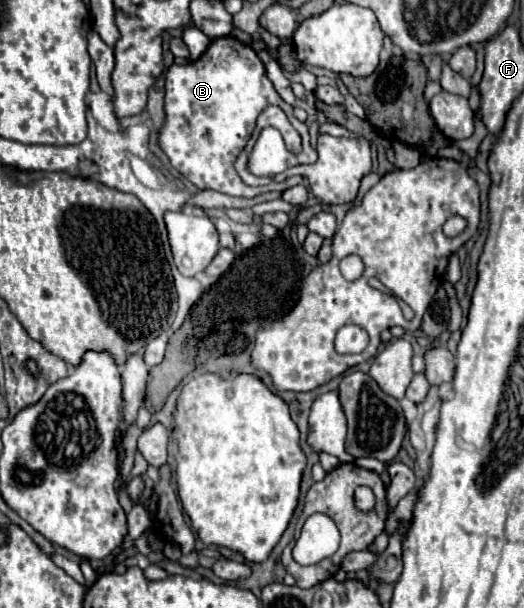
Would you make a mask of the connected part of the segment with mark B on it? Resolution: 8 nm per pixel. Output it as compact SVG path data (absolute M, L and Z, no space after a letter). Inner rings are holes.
M220 37L210 43L204 55L190 65L172 65L166 73L164 111L166 123L160 131L160 147L170 157L172 165L190 179L198 189L212 189L226 195L254 197L268 191L286 191L304 181L302 175L290 177L282 183L270 183L264 187L246 185L234 169L234 161L246 147L258 115L268 107L278 105L302 135L302 153L298 163L312 165L316 151L310 147L308 127L292 113L292 105L284 103L274 85L266 77L264 63L250 45L240 43L234 37Z

